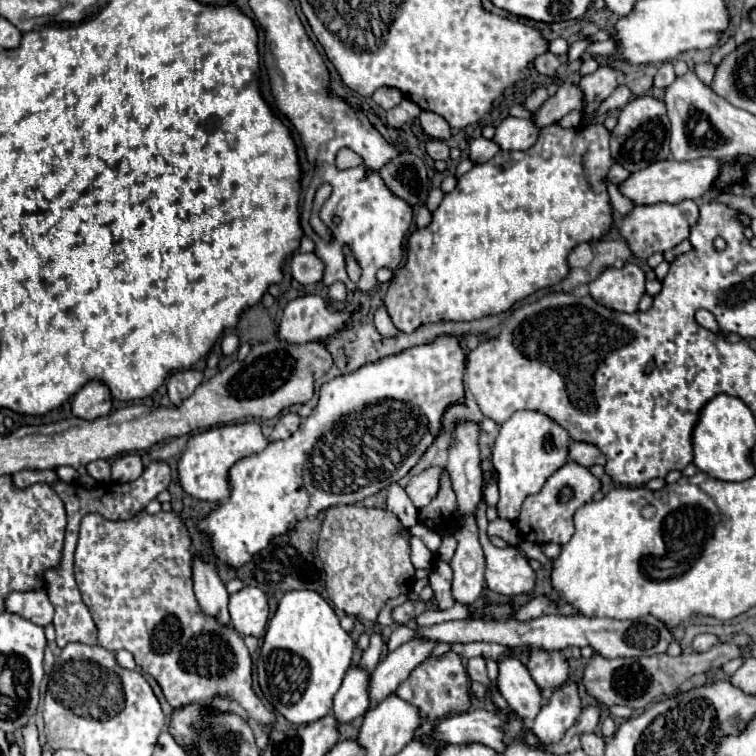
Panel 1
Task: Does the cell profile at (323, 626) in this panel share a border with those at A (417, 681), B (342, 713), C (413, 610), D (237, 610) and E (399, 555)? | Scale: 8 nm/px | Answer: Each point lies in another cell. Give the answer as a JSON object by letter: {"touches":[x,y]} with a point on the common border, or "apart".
{"A":"apart","B":{"touches":[339,687]},"C":"apart","D":{"touches":[266,626]},"E":{"touches":[331,603]}}

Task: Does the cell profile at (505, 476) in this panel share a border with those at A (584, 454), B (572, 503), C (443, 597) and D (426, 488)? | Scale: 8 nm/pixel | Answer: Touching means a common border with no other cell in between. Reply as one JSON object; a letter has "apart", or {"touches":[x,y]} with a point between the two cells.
{"A":{"touches":[567,451]},"B":{"touches":[539,490]},"C":"apart","D":"apart"}

